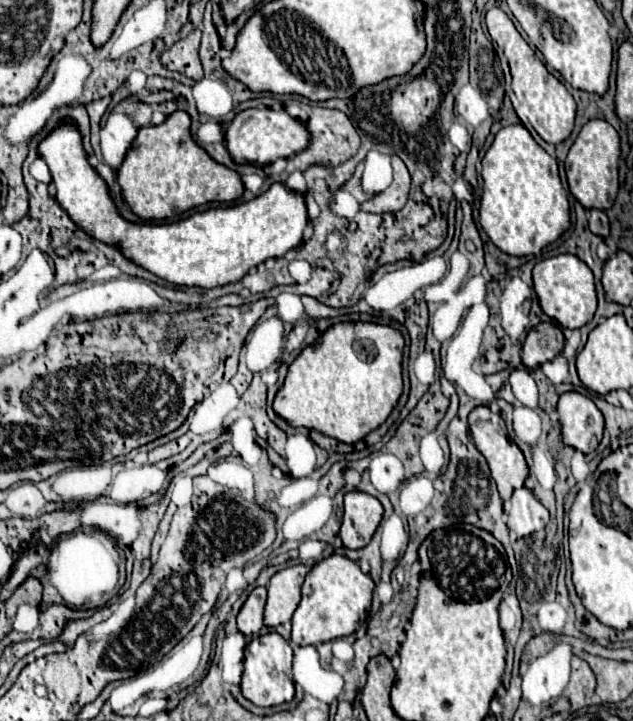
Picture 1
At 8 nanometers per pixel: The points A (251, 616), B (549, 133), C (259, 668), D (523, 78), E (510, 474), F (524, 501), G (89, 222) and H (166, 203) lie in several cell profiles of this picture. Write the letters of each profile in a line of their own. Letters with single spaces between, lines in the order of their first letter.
A
B D
C
E
F
G
H

